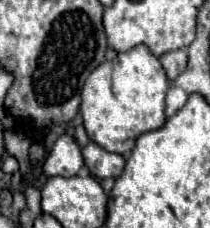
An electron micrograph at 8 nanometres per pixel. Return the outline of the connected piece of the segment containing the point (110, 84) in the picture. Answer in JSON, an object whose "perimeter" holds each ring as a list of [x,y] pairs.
{"perimeter":[[[138,45],[130,51],[118,53],[116,59],[98,65],[82,87],[80,113],[88,139],[98,143],[102,149],[124,155],[134,147],[138,135],[160,129],[164,117],[164,95],[168,91],[166,73],[148,47]]]}

